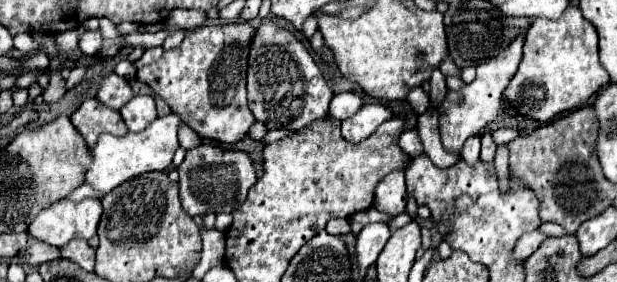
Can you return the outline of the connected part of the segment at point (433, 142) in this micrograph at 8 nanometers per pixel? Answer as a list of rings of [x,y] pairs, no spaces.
[[[428,109],[418,117],[418,135],[424,147],[424,155],[438,168],[448,168],[454,165],[458,159],[452,153],[446,153],[440,145],[440,133],[438,133],[438,113],[436,109]]]

